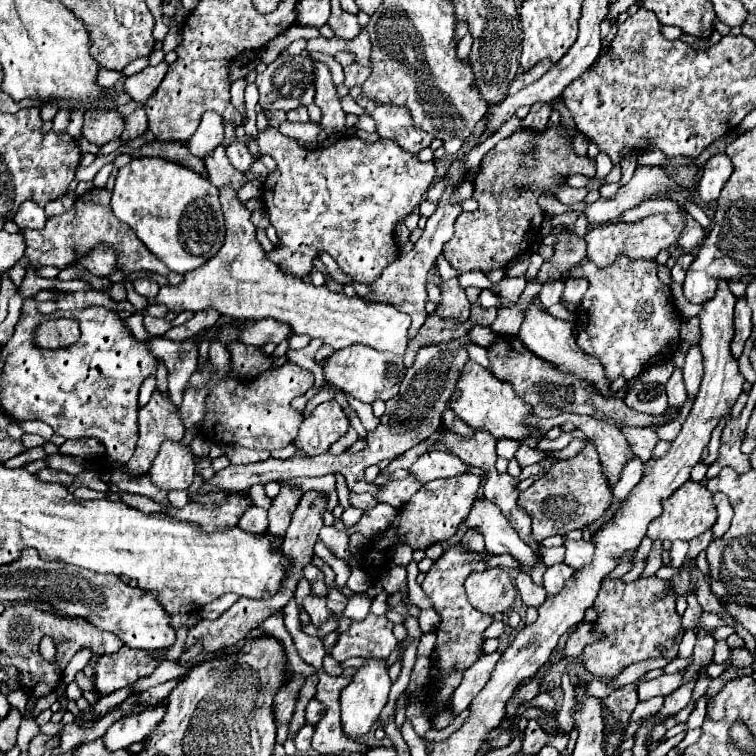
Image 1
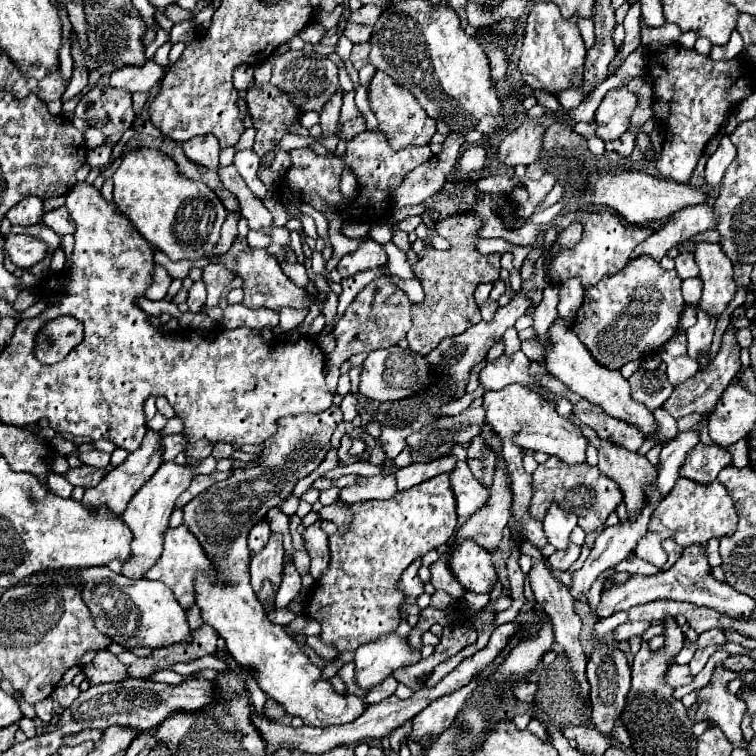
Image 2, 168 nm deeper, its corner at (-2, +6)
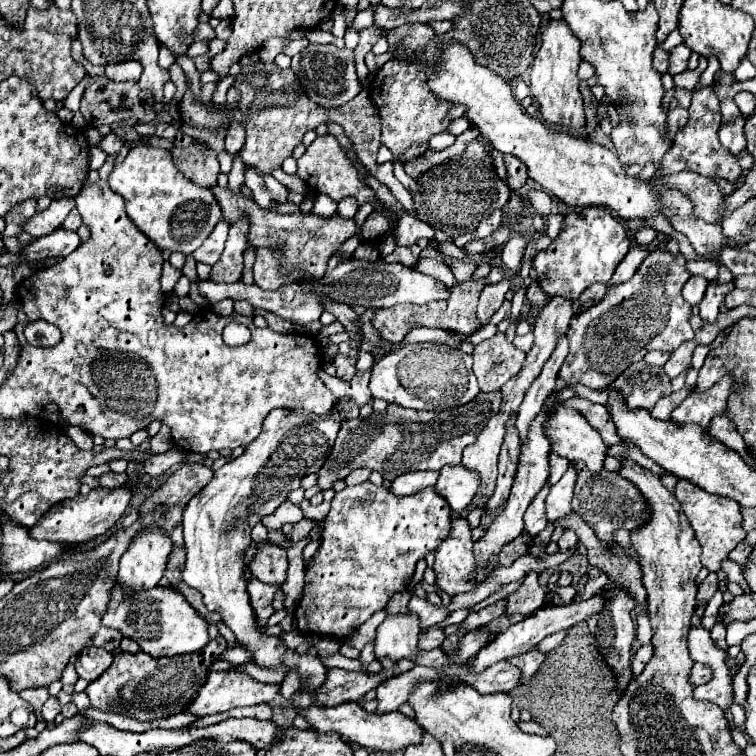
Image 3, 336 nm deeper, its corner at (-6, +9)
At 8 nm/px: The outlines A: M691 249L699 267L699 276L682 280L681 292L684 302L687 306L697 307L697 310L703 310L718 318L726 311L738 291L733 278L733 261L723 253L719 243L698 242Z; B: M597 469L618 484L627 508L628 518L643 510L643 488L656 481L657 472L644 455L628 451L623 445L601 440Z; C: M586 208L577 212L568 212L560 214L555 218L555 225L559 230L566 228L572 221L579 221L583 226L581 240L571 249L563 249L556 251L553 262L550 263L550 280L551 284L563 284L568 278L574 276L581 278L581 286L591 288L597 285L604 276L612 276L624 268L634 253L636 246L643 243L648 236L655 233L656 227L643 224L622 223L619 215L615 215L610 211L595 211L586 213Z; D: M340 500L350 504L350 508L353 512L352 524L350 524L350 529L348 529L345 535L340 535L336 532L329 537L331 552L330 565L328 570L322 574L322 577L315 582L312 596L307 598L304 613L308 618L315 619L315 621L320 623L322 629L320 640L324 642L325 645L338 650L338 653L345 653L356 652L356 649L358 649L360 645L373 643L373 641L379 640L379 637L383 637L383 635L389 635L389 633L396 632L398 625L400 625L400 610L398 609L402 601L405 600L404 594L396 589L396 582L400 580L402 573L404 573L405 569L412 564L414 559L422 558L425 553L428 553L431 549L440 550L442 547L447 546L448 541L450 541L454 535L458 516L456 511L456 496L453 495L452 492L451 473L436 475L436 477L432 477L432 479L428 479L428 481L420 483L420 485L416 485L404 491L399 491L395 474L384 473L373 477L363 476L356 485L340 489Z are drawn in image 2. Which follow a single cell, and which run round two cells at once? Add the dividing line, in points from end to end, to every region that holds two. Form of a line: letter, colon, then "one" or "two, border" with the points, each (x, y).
A: two, border (700, 276), (702, 287), (697, 306)
B: one
C: one
D: two, border (399, 491), (390, 498), (364, 500), (350, 504)

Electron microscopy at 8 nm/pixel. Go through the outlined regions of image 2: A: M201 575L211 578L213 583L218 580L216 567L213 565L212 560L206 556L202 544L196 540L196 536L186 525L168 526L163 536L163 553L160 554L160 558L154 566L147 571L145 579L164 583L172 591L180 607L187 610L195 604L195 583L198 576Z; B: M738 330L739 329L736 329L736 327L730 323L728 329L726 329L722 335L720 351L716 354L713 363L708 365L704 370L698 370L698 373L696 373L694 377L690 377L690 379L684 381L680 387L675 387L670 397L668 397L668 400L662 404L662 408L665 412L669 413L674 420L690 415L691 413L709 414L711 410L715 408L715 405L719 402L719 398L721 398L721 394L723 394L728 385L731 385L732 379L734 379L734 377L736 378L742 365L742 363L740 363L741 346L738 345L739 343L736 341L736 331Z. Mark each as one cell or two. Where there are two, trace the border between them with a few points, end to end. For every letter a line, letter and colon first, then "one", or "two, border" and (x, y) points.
A: one
B: one

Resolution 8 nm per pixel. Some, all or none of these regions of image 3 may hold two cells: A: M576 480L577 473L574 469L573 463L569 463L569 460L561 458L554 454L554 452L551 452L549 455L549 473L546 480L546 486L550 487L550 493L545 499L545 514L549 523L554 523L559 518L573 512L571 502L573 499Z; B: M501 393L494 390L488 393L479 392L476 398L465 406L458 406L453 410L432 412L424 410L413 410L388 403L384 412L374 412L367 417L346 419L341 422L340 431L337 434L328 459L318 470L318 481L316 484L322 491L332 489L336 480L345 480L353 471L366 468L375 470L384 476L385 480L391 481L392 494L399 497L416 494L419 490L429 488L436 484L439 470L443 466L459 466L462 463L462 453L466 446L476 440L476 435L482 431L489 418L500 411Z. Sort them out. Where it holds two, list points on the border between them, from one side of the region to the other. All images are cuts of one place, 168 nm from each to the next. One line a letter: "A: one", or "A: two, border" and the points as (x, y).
A: two, border (569, 463), (561, 476), (550, 487)
B: two, border (438, 471), (407, 471), (397, 475), (391, 481)

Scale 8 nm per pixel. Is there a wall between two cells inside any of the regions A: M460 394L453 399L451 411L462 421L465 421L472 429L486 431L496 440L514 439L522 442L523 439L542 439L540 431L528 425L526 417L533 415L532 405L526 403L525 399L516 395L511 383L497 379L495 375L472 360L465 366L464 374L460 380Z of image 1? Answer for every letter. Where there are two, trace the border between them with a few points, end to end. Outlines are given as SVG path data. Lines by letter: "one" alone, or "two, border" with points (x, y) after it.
A: one

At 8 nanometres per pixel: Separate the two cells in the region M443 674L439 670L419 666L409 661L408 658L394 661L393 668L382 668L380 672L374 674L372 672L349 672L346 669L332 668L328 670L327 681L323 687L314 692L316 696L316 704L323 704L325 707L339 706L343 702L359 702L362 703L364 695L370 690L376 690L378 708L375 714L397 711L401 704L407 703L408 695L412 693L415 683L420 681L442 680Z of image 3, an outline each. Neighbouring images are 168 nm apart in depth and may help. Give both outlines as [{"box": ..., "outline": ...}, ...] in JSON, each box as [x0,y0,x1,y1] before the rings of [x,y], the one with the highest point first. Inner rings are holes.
[{"box":[314,658,416,707],"outline":[[[408,658],[394,661],[393,668],[382,668],[380,672],[349,672],[346,669],[332,668],[328,670],[327,681],[323,687],[314,692],[316,704],[325,707],[339,706],[343,702],[362,703],[364,695],[370,690],[376,690],[382,682],[397,678],[415,668],[416,664]]]},{"box":[375,665,443,714],"outline":[[[417,665],[397,678],[382,682],[382,685],[376,688],[378,708],[375,714],[397,711],[401,704],[407,703],[408,695],[412,693],[415,683],[442,678],[443,674],[439,670]]]}]

